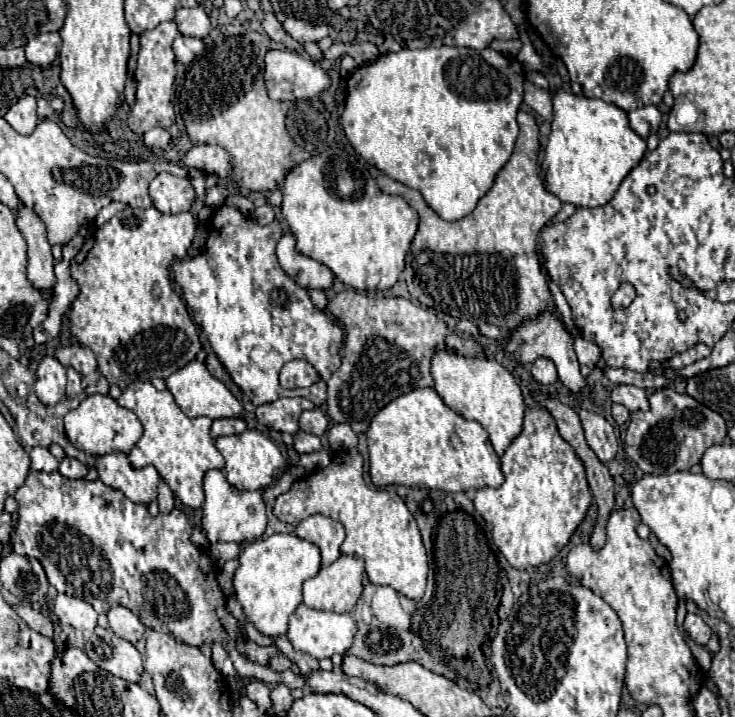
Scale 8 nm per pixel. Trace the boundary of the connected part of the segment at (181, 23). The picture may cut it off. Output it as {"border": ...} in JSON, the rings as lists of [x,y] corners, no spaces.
{"border":[[[202,6],[196,8],[180,8],[176,12],[174,22],[178,24],[180,34],[184,36],[196,36],[196,38],[206,38],[210,32],[210,18],[204,12]]]}

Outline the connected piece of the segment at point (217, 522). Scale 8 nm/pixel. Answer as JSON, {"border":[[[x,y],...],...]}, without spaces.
{"border":[[[208,470],[204,474],[204,494],[206,502],[202,506],[202,528],[210,542],[250,542],[264,534],[266,530],[266,508],[260,492],[238,490],[228,484],[222,470]]]}

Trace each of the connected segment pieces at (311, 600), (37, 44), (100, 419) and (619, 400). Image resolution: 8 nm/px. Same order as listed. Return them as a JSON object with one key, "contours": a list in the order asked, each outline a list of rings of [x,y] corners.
{"contours":[[[[342,554],[334,564],[304,582],[304,604],[326,612],[352,612],[362,592],[364,560]]],[[[52,32],[52,34],[40,34],[40,36],[32,38],[32,40],[24,46],[24,50],[26,50],[28,62],[46,68],[46,66],[50,66],[52,60],[58,56],[60,46],[62,46],[60,34],[58,34],[58,32]]],[[[92,394],[80,402],[78,408],[64,416],[64,428],[68,440],[82,452],[92,456],[104,456],[112,452],[128,454],[142,436],[142,424],[134,412],[120,408],[116,400],[106,394]]],[[[630,384],[614,386],[610,398],[612,398],[612,402],[626,406],[630,412],[636,412],[636,410],[646,412],[648,410],[646,392],[642,388],[638,388],[638,386],[630,386]]]]}

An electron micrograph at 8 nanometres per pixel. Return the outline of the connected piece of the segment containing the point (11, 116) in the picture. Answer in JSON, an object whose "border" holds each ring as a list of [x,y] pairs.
{"border":[[[24,96],[20,98],[6,114],[6,122],[20,134],[32,134],[36,128],[36,98],[34,96]]]}

